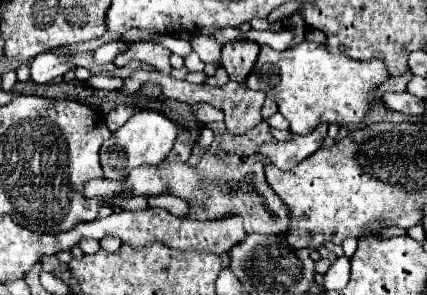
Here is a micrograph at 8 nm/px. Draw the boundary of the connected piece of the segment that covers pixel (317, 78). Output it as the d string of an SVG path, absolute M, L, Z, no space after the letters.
M302 41L286 51L274 51L268 45L260 47L260 55L254 69L246 77L250 89L264 91L278 103L280 113L288 119L290 131L306 135L318 123L352 125L364 119L370 103L366 101L368 91L388 79L386 67L378 59L356 61L342 53L332 53L326 43Z

